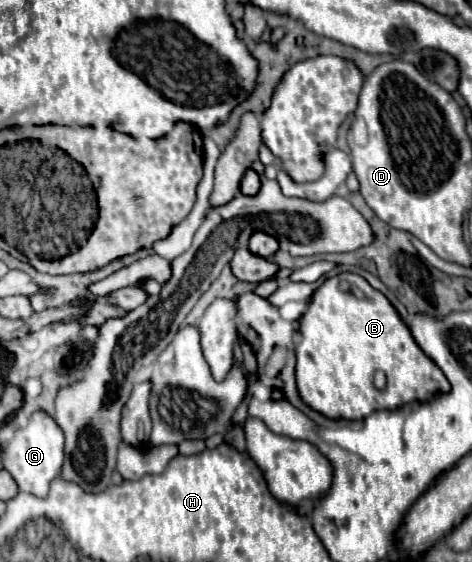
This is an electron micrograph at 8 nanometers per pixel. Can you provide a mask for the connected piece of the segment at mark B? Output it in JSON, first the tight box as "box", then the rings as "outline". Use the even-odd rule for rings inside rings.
{"box":[295,272,449,420],"outline":[[[343,272],[339,276],[327,278],[313,292],[307,312],[299,318],[299,334],[301,340],[295,348],[297,390],[299,396],[303,394],[303,402],[325,418],[363,420],[373,410],[395,410],[403,404],[423,402],[428,397],[437,395],[437,392],[449,390],[447,378],[443,376],[439,366],[423,354],[399,312],[391,306],[391,302],[387,302],[387,298],[379,290],[375,290],[365,278],[357,274]],[[377,370],[383,370],[387,376],[387,386],[383,392],[375,390],[373,386],[373,374]]]}

